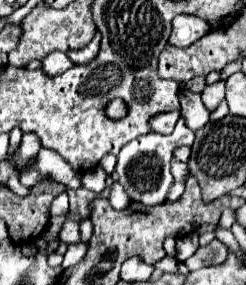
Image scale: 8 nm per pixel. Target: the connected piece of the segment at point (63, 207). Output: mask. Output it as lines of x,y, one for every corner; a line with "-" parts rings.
66,192
58,194
50,206
50,217
62,216
62,214
68,214
68,194

